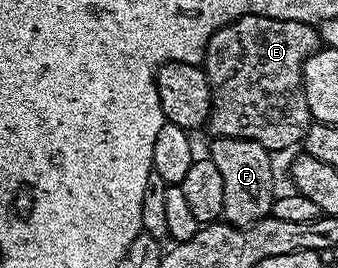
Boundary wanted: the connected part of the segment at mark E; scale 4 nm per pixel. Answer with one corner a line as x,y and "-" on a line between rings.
240,16
237,20
223,24
204,47
202,57
202,67
212,91
212,109
208,115
207,131
212,131
213,137
253,140
272,154
277,154
283,148
292,148
295,144
297,147
303,141
312,120
304,93
304,63
321,46
319,31
300,18

